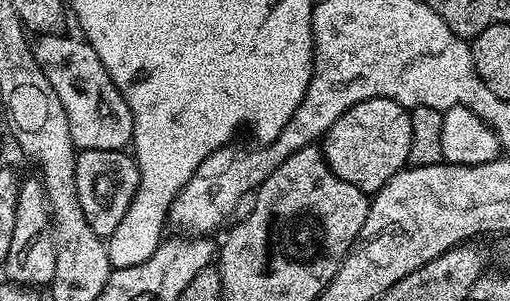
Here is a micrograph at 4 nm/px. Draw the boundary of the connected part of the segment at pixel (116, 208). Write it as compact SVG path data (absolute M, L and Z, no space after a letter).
M80 149L75 155L75 178L77 199L81 199L81 211L85 211L89 227L93 227L99 237L111 237L113 231L117 231L117 223L125 219L125 211L129 211L129 203L133 203L139 190L139 168L134 156L123 149Z

